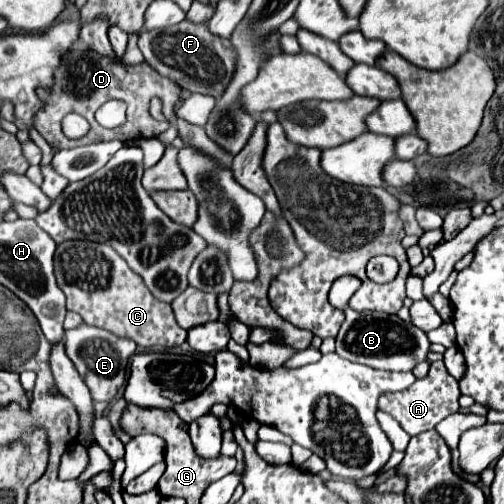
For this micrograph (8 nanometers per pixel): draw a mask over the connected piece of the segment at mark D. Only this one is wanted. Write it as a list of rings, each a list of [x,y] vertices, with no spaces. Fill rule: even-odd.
[[[70,50],[70,54],[66,54],[66,58],[62,58],[62,66],[58,66],[58,74],[54,74],[54,86],[50,86],[50,94],[46,94],[46,90],[38,90],[38,94],[42,94],[42,98],[46,98],[46,106],[42,106],[42,110],[38,110],[38,114],[34,116],[34,128],[44,136],[44,140],[52,146],[52,148],[74,148],[74,146],[82,146],[82,144],[92,144],[92,142],[102,142],[102,140],[138,140],[138,138],[156,138],[160,136],[168,126],[170,126],[170,118],[174,116],[174,104],[178,100],[180,88],[170,82],[168,78],[162,78],[150,64],[140,62],[136,66],[126,66],[122,62],[122,58],[106,58],[102,54],[94,54],[94,50]],[[152,98],[160,98],[162,100],[162,114],[164,114],[164,122],[158,122],[150,116],[150,100]],[[108,100],[124,100],[128,104],[128,120],[122,128],[102,128],[96,120],[94,120],[94,112]],[[68,112],[76,112],[82,114],[84,118],[88,118],[90,122],[90,132],[88,136],[80,138],[80,140],[70,140],[64,136],[62,132],[62,118]]]

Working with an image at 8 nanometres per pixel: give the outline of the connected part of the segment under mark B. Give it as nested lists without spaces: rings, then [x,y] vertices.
[[[346,312],[346,320],[336,338],[336,354],[346,360],[366,364],[380,370],[412,370],[416,364],[426,362],[430,352],[430,340],[426,332],[416,326],[384,312]]]

